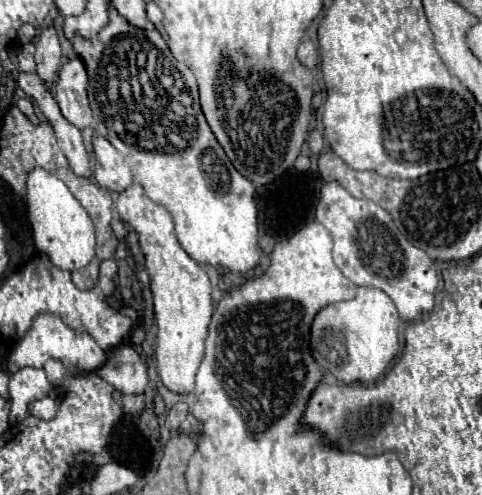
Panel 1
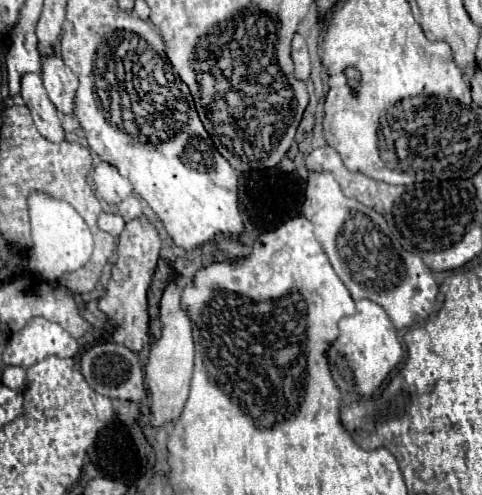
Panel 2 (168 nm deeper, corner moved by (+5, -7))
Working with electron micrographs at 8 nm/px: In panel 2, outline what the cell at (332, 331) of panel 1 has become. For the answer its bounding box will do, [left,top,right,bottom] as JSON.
[326,299,402,397]

